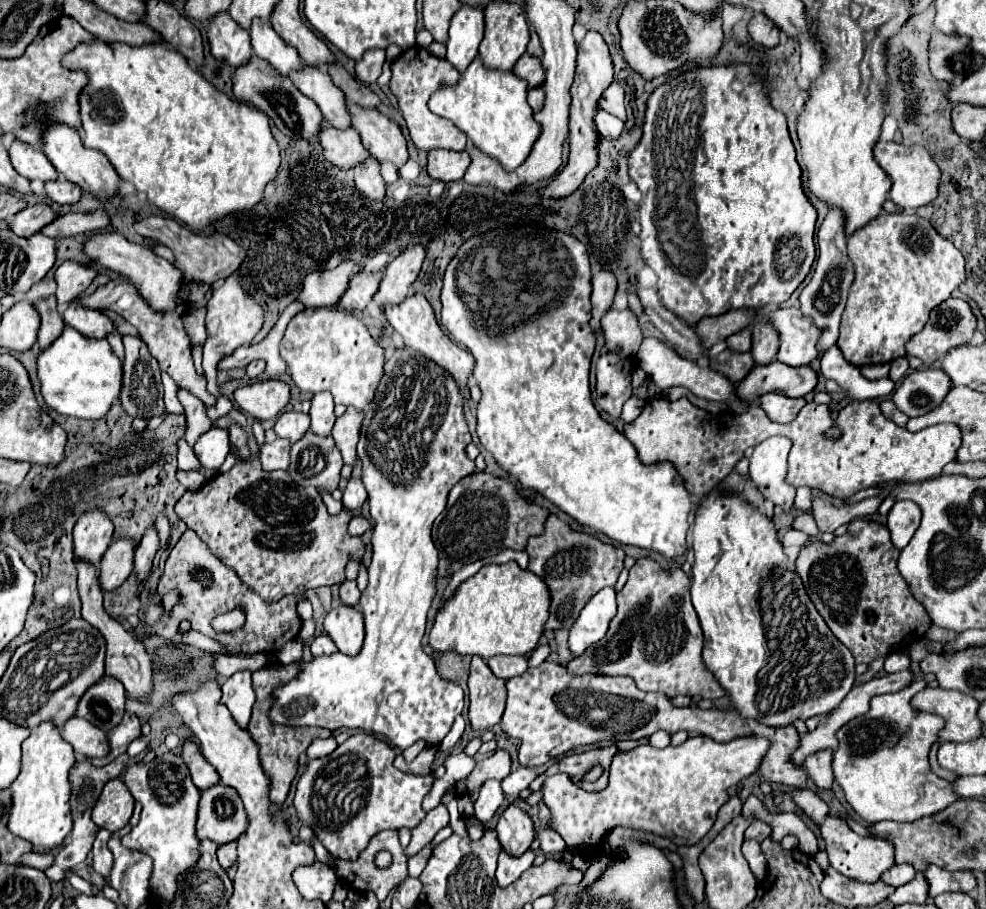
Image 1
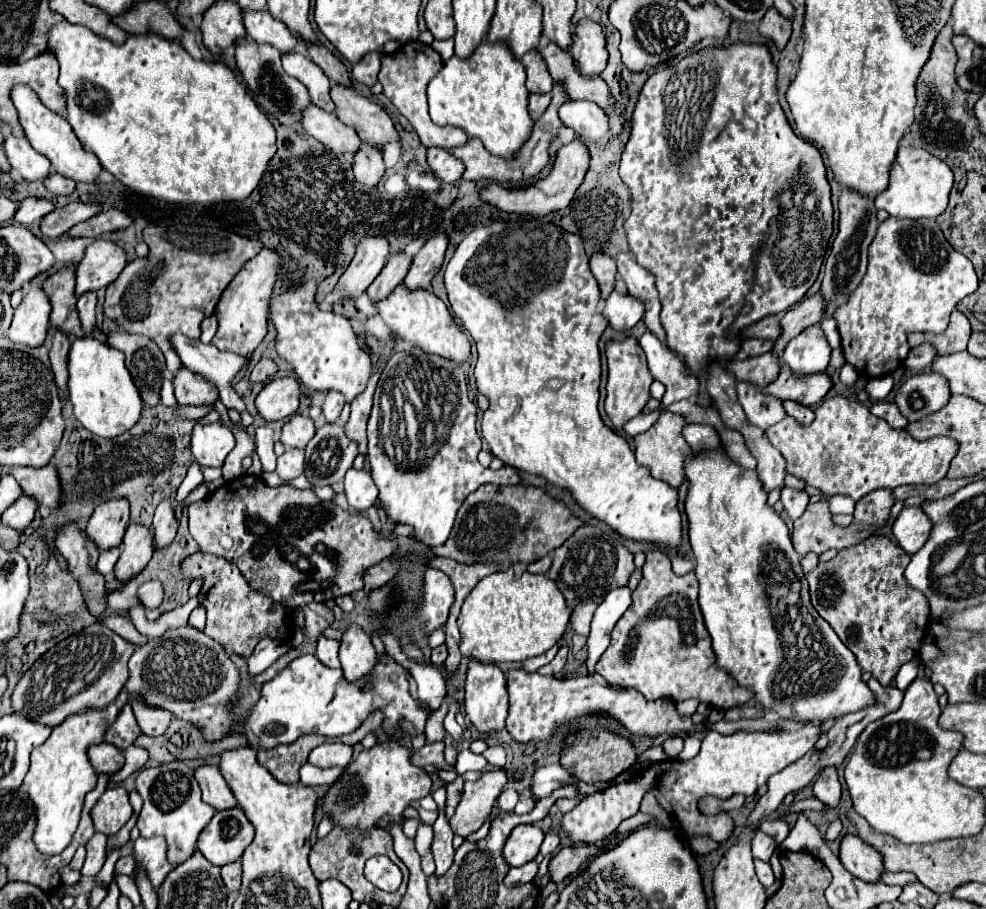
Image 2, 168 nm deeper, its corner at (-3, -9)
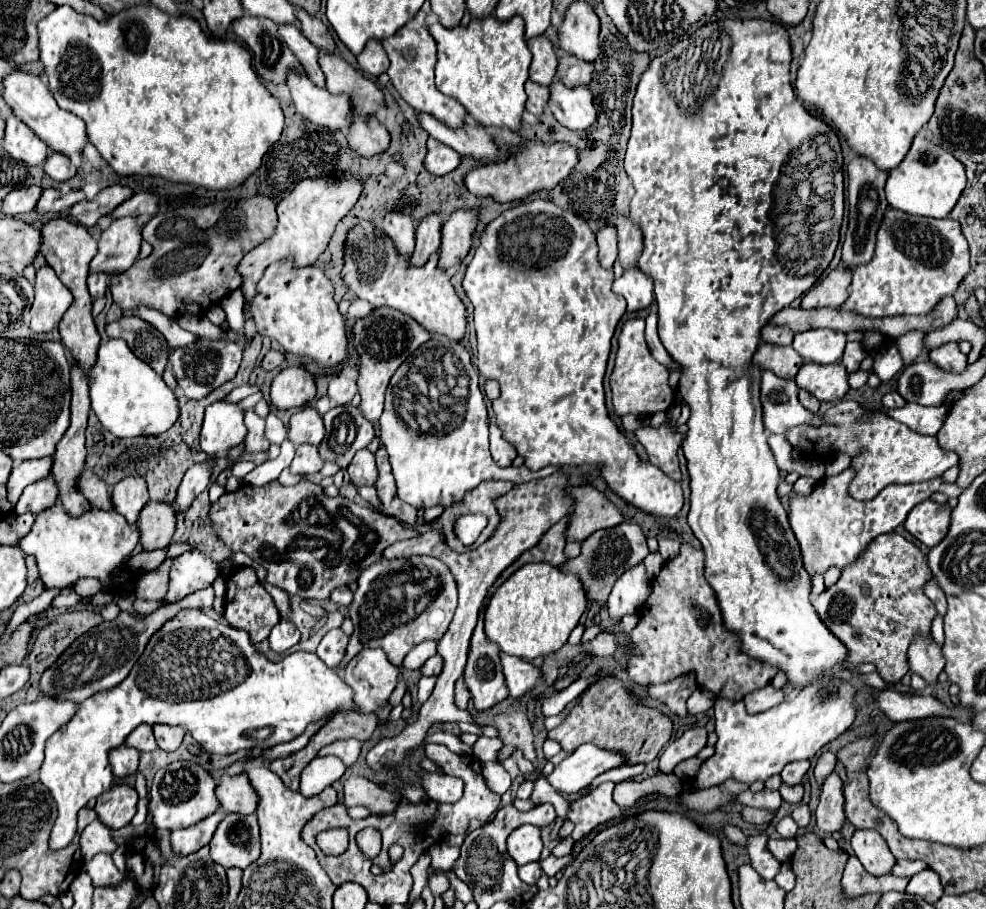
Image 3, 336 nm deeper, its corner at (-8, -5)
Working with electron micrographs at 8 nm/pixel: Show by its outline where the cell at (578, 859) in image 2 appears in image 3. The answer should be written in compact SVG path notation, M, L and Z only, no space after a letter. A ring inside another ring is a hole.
M549 854L545 860L541 860L541 868L543 868L543 872L545 872L547 876L555 876L555 874L561 872L569 862L573 862L573 854L567 854L567 856L561 856L561 858Z

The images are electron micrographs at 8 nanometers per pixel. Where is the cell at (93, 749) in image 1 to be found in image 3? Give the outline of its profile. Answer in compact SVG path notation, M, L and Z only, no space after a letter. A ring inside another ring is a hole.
M123 744L123 746L113 748L113 750L109 752L109 764L111 764L113 774L115 774L117 778L129 776L129 774L137 772L137 766L139 766L139 752Z

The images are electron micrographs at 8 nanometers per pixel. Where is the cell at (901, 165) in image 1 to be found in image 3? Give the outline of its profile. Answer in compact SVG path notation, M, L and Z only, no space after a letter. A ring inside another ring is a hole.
M915 138L911 144L911 150L897 166L897 170L889 172L885 194L891 208L897 208L907 214L915 214L915 216L945 218L953 210L965 184L967 184L965 168L957 158L953 158L945 148L929 140Z

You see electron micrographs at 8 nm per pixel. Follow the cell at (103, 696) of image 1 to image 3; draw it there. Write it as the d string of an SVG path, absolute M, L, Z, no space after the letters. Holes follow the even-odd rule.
M137 726L137 730L133 730L133 734L129 734L125 744L131 746L131 748L137 748L141 752L151 752L151 750L157 748L151 726Z

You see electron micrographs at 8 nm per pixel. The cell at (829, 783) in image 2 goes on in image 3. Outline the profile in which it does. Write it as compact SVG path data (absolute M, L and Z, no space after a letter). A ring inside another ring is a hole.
M831 772L821 788L821 802L815 810L815 820L821 832L839 832L845 820L843 812L843 780L837 772Z

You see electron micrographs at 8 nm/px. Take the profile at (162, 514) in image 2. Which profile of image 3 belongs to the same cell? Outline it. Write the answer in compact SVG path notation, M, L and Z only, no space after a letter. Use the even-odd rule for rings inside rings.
M211 460L187 470L181 486L177 488L177 498L173 502L177 514L185 514L189 510L193 498L209 486L209 480L211 480Z

